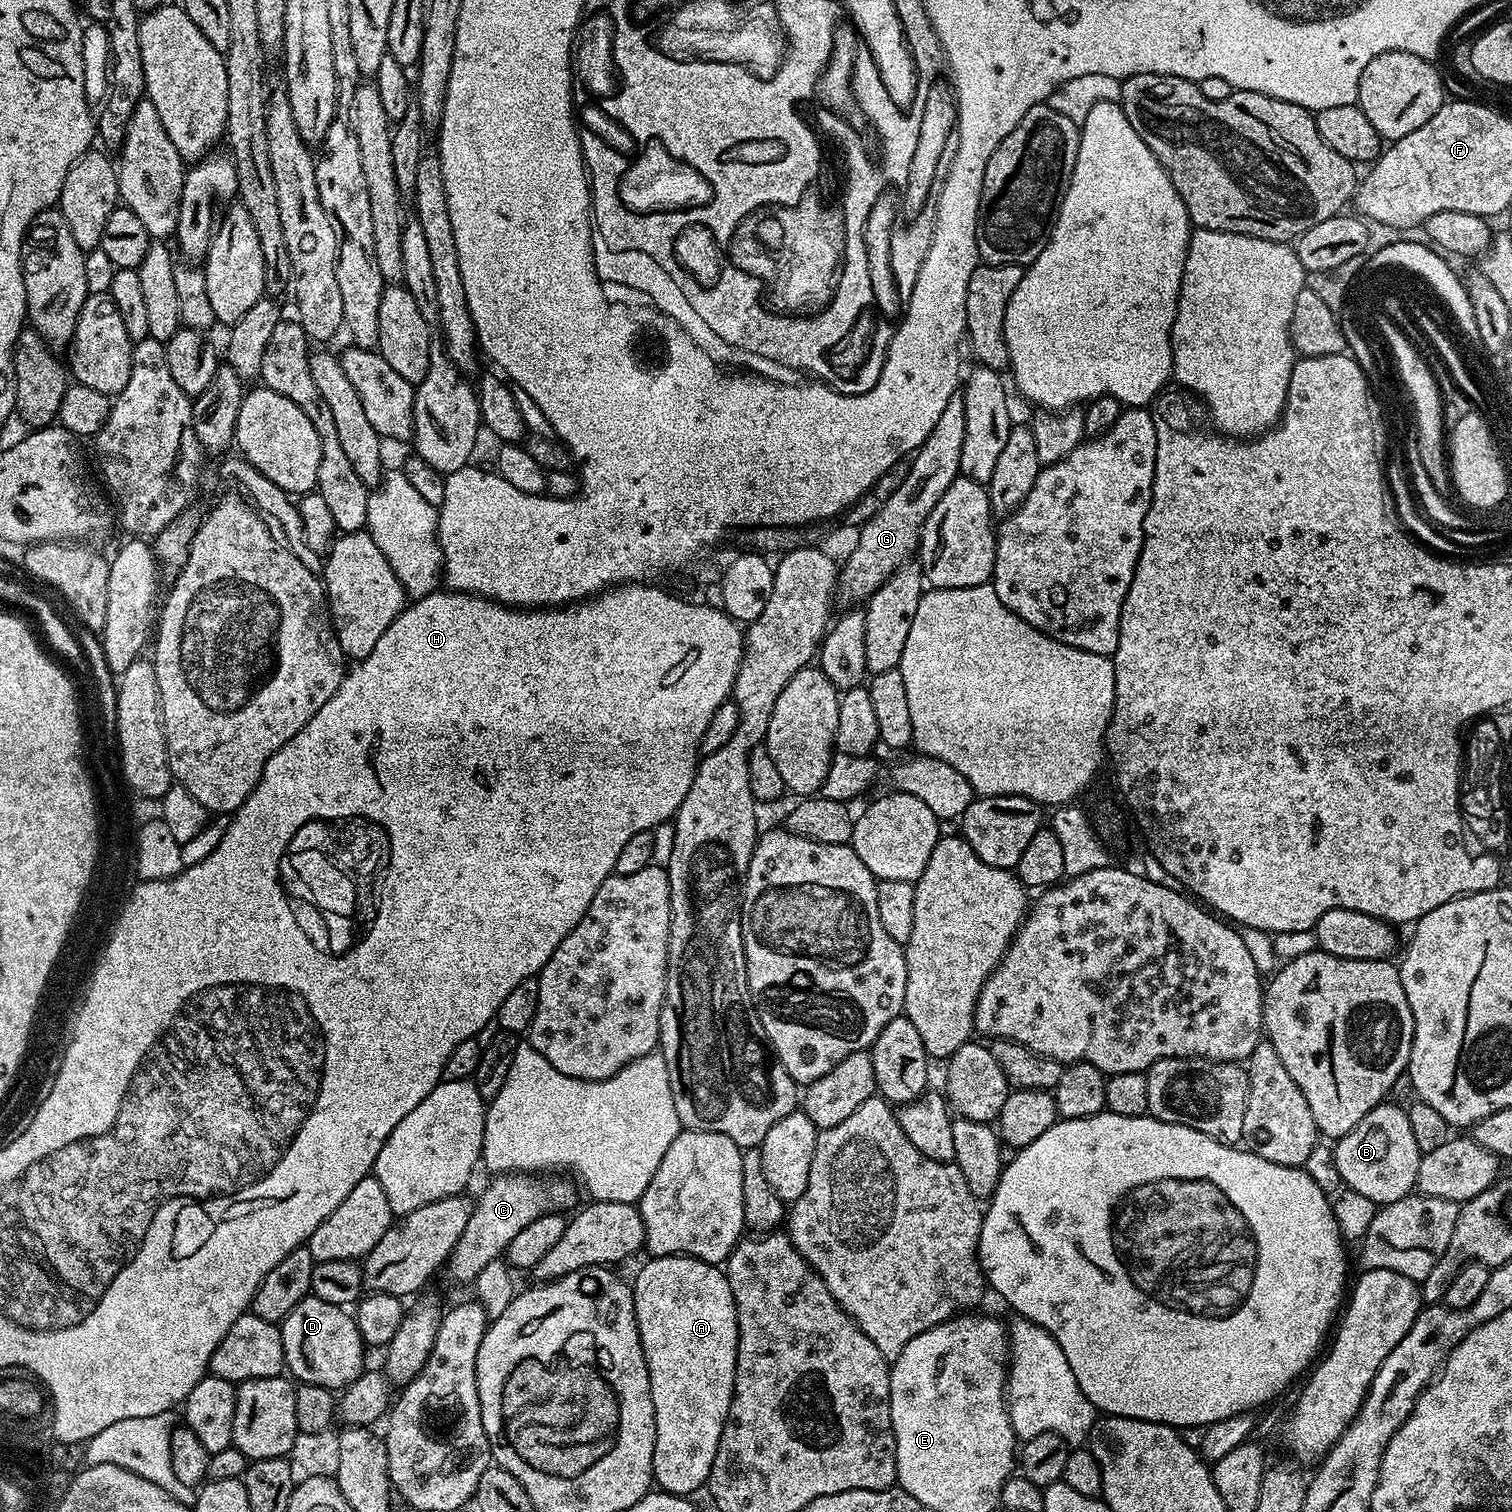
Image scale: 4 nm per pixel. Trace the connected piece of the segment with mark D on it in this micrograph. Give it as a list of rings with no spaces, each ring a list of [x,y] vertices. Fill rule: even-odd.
[[[309,1294],[300,1299],[294,1310],[290,1310],[288,1317],[279,1325],[279,1330],[287,1371],[299,1383],[343,1390],[365,1371],[366,1345],[351,1311],[322,1302],[322,1298]]]

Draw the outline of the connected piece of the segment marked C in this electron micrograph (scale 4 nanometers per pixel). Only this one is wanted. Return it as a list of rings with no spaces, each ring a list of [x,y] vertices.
[[[500,1174],[484,1188],[480,1197],[475,1197],[470,1222],[462,1230],[462,1238],[448,1255],[443,1275],[448,1275],[456,1284],[471,1285],[490,1266],[490,1262],[501,1259],[508,1252],[508,1244],[522,1228],[548,1213],[559,1213],[576,1200],[576,1192],[564,1180],[548,1180],[540,1174]]]

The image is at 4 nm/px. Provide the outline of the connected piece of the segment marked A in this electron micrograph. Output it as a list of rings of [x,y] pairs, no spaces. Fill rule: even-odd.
[[[652,1256],[640,1268],[636,1276],[636,1284],[631,1285],[632,1297],[636,1303],[636,1321],[638,1334],[642,1342],[642,1350],[648,1367],[650,1378],[650,1394],[654,1402],[654,1418],[656,1419],[656,1441],[654,1442],[654,1458],[652,1459],[652,1479],[655,1487],[661,1492],[669,1492],[676,1496],[691,1497],[705,1487],[708,1475],[714,1462],[714,1454],[718,1454],[718,1442],[722,1438],[722,1430],[728,1422],[728,1411],[732,1405],[732,1391],[736,1377],[736,1347],[738,1346],[738,1322],[734,1294],[730,1290],[727,1275],[717,1265],[695,1260],[692,1256]]]

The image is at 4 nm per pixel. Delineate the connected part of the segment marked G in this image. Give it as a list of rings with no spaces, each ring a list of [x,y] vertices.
[[[957,394],[946,402],[946,406],[942,409],[942,415],[938,417],[938,423],[934,425],[934,430],[930,430],[926,442],[922,442],[922,446],[917,448],[911,457],[909,473],[906,474],[906,478],[903,479],[898,490],[895,490],[894,494],[882,503],[882,508],[873,517],[859,525],[860,541],[855,546],[850,558],[846,558],[842,563],[838,572],[839,599],[841,596],[844,600],[867,601],[868,597],[874,595],[878,590],[878,586],[882,586],[882,582],[911,557],[908,555],[911,552],[913,555],[917,551],[920,542],[920,528],[924,524],[924,519],[928,517],[930,510],[934,510],[938,498],[942,498],[942,494],[956,481],[957,476],[961,475],[962,442],[965,438],[966,406],[963,395]]]

